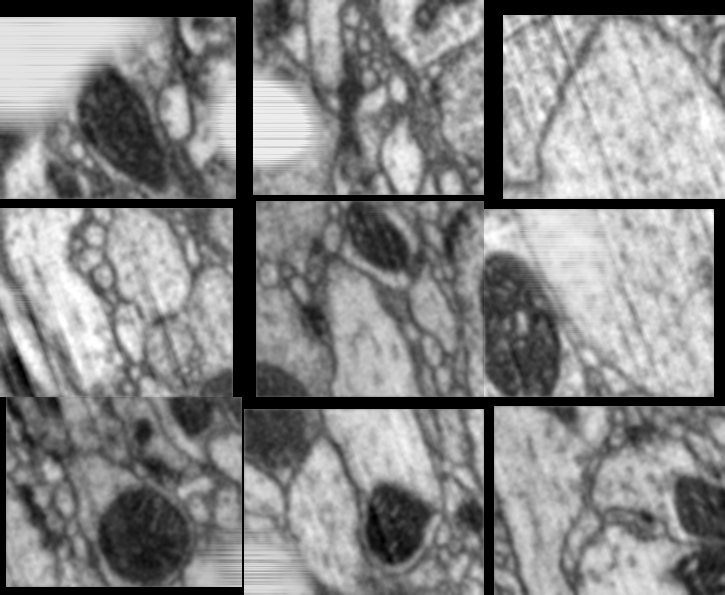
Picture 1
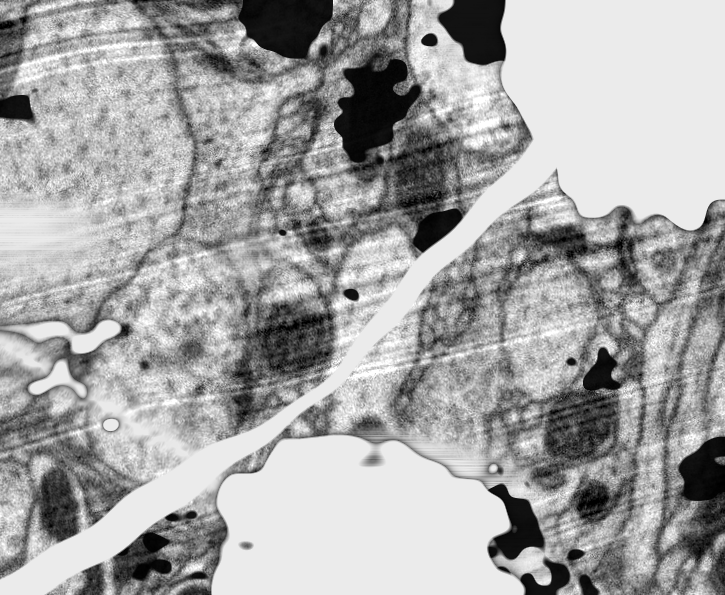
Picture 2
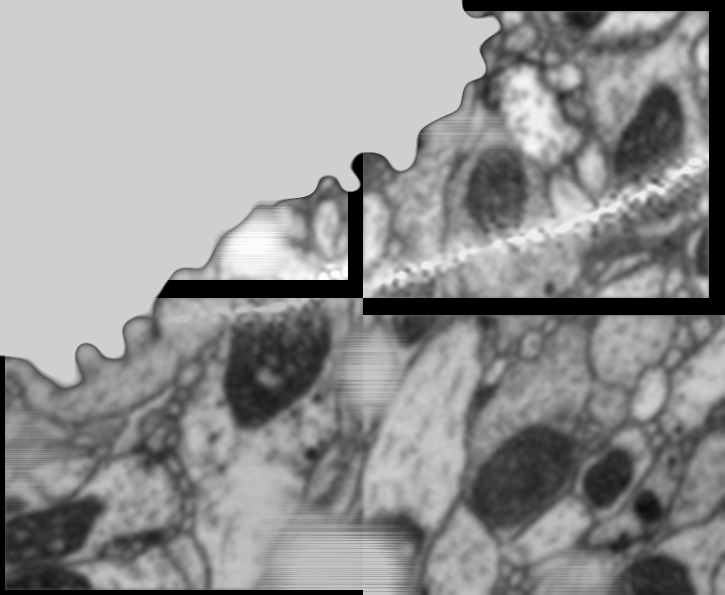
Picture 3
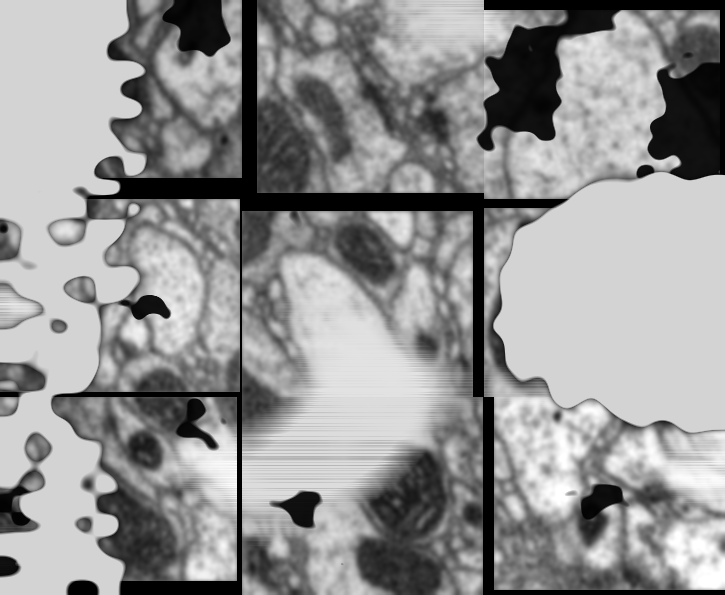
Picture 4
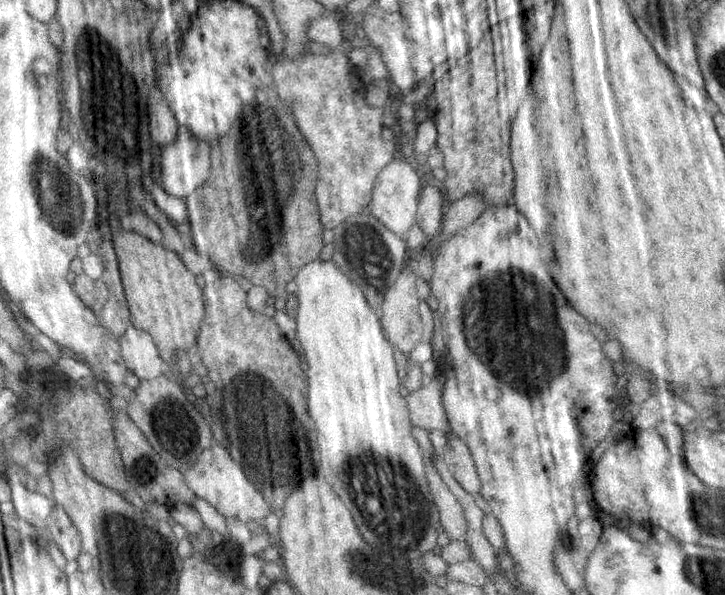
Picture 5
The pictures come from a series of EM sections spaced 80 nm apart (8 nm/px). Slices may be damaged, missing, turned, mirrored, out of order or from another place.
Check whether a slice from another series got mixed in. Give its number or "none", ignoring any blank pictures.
none

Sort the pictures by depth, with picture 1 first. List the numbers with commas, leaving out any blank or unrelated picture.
1, 3, 5, 4, 2

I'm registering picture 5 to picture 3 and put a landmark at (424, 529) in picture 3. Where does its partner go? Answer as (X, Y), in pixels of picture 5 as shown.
(351, 482)

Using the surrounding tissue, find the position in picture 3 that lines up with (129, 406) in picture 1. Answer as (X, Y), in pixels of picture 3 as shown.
(665, 478)

